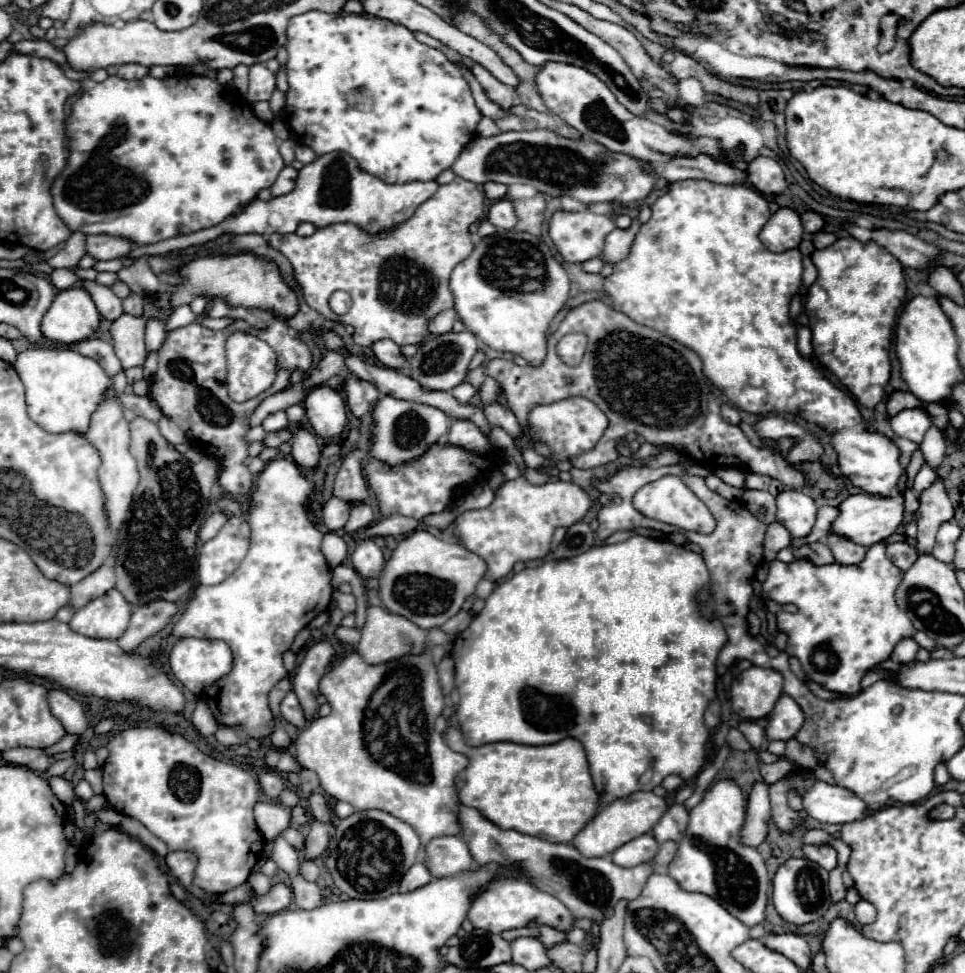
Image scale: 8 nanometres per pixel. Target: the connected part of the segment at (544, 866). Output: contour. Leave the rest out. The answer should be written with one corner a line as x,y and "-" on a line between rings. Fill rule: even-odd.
459,806
459,820
463,824
463,840
467,842
477,864
519,864
521,872
531,878
533,886
559,898
573,912
575,918
589,918
595,922
609,918
613,914
613,906
621,898
637,898
649,874
653,874
651,864
623,868
609,858
585,858
571,844
553,844
535,836
521,834
517,830
501,830
485,820
475,808

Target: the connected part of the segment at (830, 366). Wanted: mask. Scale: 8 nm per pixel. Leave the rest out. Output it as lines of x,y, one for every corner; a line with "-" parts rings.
843,236
823,250
815,250
811,260
817,268
817,280
811,284
805,314
809,316
809,328
813,332
813,354
823,368
839,378
839,382
851,392
851,396
865,408
875,408
885,396
885,386
891,374
889,346
891,332
899,306
905,302
905,278
901,262
889,254
887,248
877,242
859,242
853,236

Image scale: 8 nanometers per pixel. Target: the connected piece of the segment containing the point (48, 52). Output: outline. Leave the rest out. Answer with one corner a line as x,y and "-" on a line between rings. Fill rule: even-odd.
25,40
25,42
15,42
13,44
13,54
27,54
27,56
37,56
37,58
47,58
55,64
61,64
67,68
65,62
65,54
61,50
57,50
55,46
51,46
45,40

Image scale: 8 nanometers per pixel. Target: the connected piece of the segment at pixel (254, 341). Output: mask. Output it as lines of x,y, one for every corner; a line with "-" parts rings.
235,332
227,340
227,368
229,368
229,376
227,376
229,396
235,402
245,402
265,392
273,384
277,370
277,356
267,342
245,332

